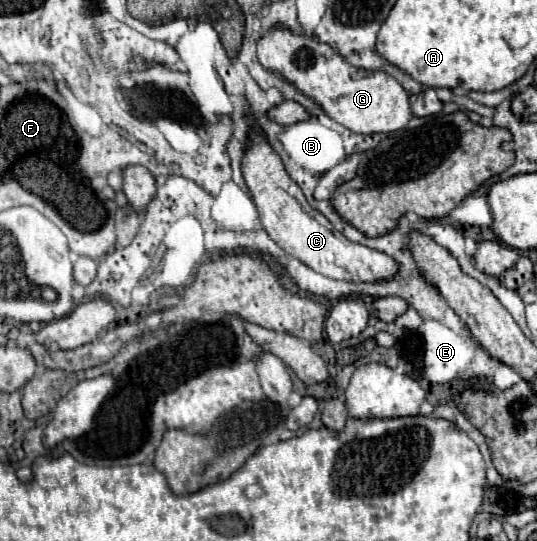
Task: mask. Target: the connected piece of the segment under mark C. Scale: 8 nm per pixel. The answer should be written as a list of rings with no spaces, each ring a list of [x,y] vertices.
[[[253,124],[251,128],[251,144],[243,154],[241,170],[265,232],[285,252],[311,266],[315,272],[335,280],[385,280],[385,276],[393,276],[397,264],[393,264],[389,256],[347,240],[319,210],[309,206],[301,188],[287,174],[281,156],[275,152],[259,124]]]

